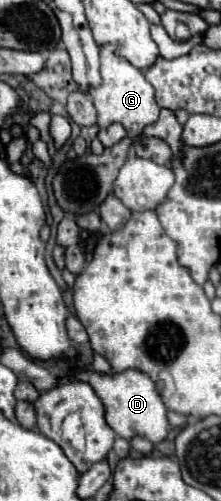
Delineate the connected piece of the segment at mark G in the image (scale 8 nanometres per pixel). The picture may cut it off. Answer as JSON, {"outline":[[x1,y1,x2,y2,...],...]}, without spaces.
{"outline":[[112,46,100,48,100,74,102,74,102,86,90,88,90,98,94,108,98,110,98,126,106,128,114,122,122,124,128,132,128,136,142,136,144,128,148,124,154,124,160,116,160,106,154,100,154,88,150,82,146,82,144,74,134,68,128,60,118,58,112,50]]}

